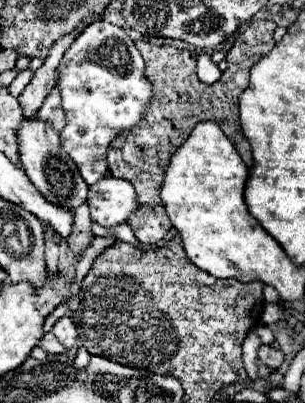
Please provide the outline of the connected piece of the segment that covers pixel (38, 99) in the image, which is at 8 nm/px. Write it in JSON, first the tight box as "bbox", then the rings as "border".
{"bbox":[18,31,78,117],"border":[[[74,31],[74,35],[66,35],[66,39],[60,39],[58,43],[54,43],[54,47],[50,49],[50,55],[46,57],[44,65],[34,73],[32,81],[24,87],[24,91],[22,91],[22,95],[18,97],[18,101],[20,101],[22,113],[24,113],[26,117],[32,117],[32,115],[40,109],[42,101],[46,99],[46,95],[52,91],[54,79],[56,79],[56,67],[58,67],[58,63],[60,63],[60,59],[62,59],[66,47],[74,41],[76,35],[78,35],[78,33]]]}

